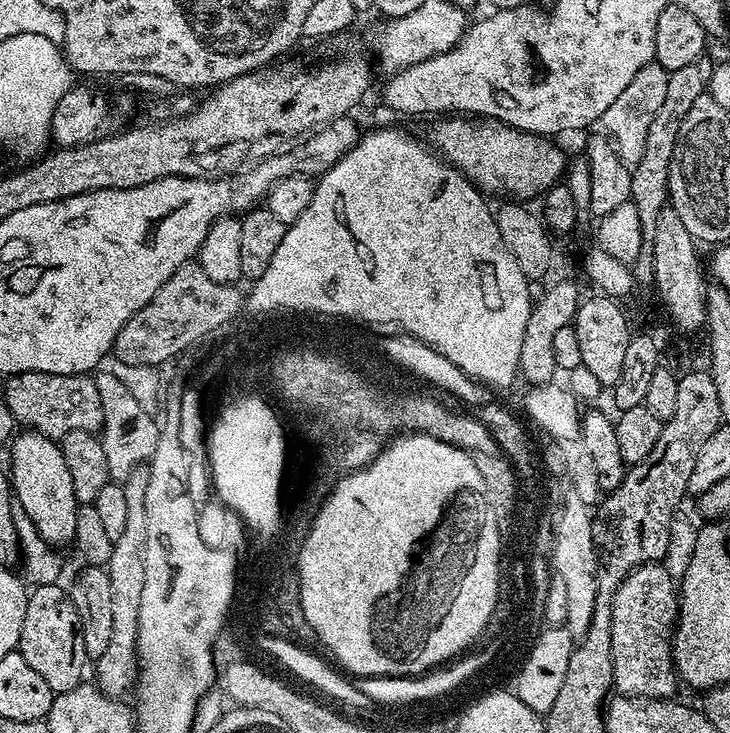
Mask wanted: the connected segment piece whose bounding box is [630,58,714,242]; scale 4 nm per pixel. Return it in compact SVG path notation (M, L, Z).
M701 58L690 62L690 66L682 66L682 70L674 70L668 74L666 98L662 102L662 107L658 109L658 114L654 114L654 122L650 122L650 134L646 134L646 151L642 154L642 162L638 162L631 169L632 198L630 203L638 210L638 218L642 218L645 241L651 242L654 238L660 212L669 203L670 158L674 158L678 130L686 114L690 114L690 106L694 106L694 102L698 102L698 98L708 92L713 67L713 61Z

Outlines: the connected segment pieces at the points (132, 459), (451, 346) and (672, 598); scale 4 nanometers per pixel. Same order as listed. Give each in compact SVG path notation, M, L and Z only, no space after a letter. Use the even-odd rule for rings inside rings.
M101 371L95 377L98 392L104 407L104 426L99 433L102 450L106 450L109 473L116 478L127 478L135 468L141 467L145 462L151 461L156 447L162 443L160 436L161 425L155 418L142 410L141 403L130 394L130 390L113 375L111 371Z
M380 128L369 136L363 135L330 171L323 173L315 181L316 189L310 206L302 210L295 222L285 227L282 243L278 245L278 250L270 261L270 270L266 270L266 274L262 274L262 278L258 278L251 285L252 293L247 293L246 304L249 309L252 307L256 314L272 309L275 304L311 306L314 310L334 307L336 310L360 315L365 325L401 324L399 327L405 333L416 336L434 350L441 352L468 377L496 390L508 388L518 380L522 338L526 334L526 322L532 313L534 296L528 293L530 281L512 251L506 246L500 228L496 225L493 209L488 209L488 204L484 201L487 200L485 193L471 184L451 164L441 159L431 147L428 148L423 148L414 137L407 136L396 128Z
M660 562L638 566L618 586L612 595L612 682L621 696L634 696L645 700L672 698L676 693L678 673L672 658L674 633L678 619L678 584Z

